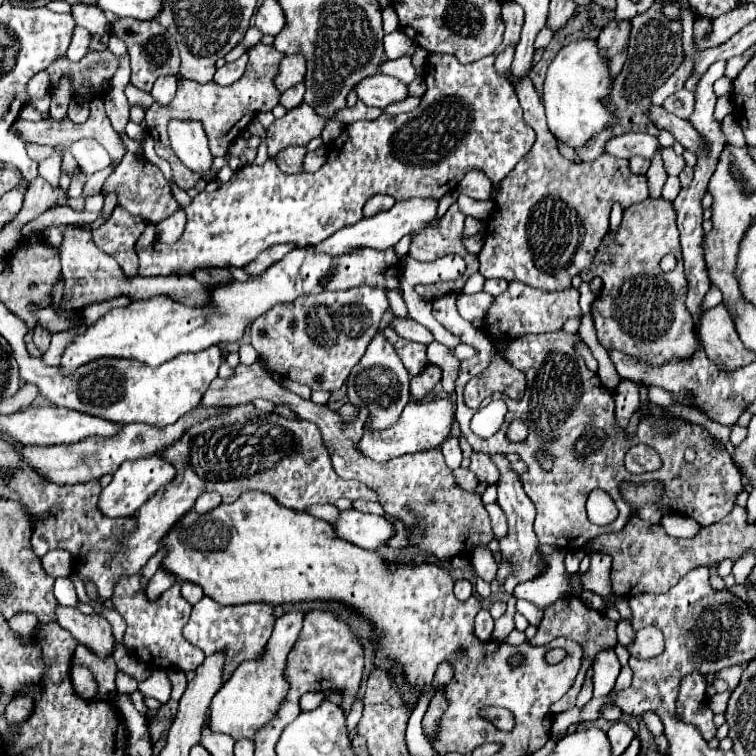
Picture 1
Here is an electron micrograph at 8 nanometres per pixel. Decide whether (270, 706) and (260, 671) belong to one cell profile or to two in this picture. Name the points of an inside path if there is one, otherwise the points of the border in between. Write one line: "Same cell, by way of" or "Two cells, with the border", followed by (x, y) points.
Same cell, by way of (263, 689)

